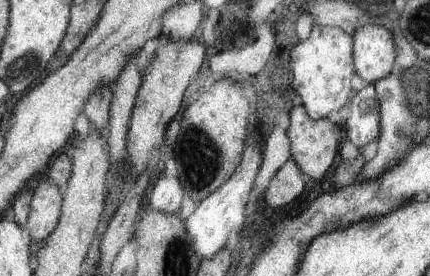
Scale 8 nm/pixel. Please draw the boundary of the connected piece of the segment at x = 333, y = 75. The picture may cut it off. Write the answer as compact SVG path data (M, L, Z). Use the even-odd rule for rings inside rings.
M316 24L310 36L292 48L289 67L291 87L298 95L300 105L315 120L326 117L330 111L338 111L354 95L350 83L356 67L352 65L352 37L346 35L343 29Z

